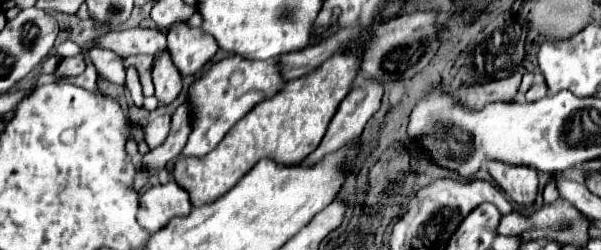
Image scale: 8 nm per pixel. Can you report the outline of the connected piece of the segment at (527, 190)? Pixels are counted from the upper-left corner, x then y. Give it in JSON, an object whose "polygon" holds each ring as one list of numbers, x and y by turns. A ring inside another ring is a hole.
{"polygon":[[487,162,487,172,495,184,509,196,511,202,531,206,539,192,537,172,527,166,507,166,501,162]]}

